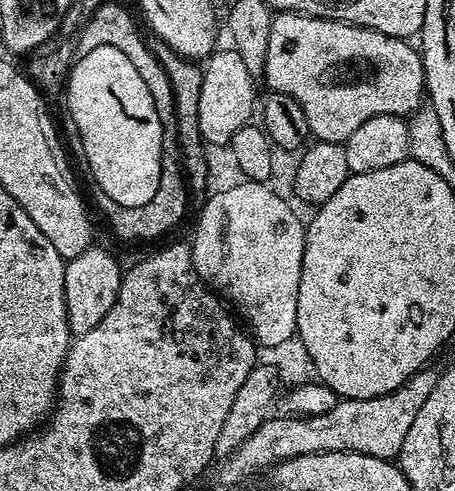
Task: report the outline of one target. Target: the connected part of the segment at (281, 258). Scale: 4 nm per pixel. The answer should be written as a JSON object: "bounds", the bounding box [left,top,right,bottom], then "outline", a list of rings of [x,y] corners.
{"bounds":[189,180,307,347],"outline":[[[239,180],[236,186],[214,191],[198,211],[195,239],[189,242],[199,279],[239,309],[238,317],[260,347],[296,337],[297,292],[307,235],[294,208],[271,188],[266,182]]]}

